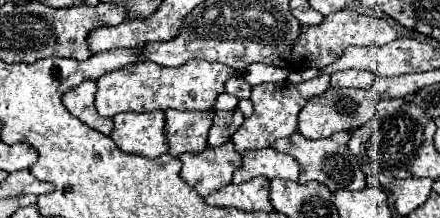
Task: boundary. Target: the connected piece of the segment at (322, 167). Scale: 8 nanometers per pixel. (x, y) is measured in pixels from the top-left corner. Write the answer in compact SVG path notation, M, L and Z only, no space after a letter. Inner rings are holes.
M341 131L335 133L327 139L317 139L317 141L309 141L305 139L301 133L293 133L287 139L277 139L277 143L273 143L273 149L281 151L281 153L289 153L291 157L295 157L301 165L301 183L307 181L319 181L323 185L327 185L331 191L339 191L339 189L349 189L349 191L357 191L365 187L365 175L357 163L357 159L353 157L353 153L347 149L349 143L349 133Z

